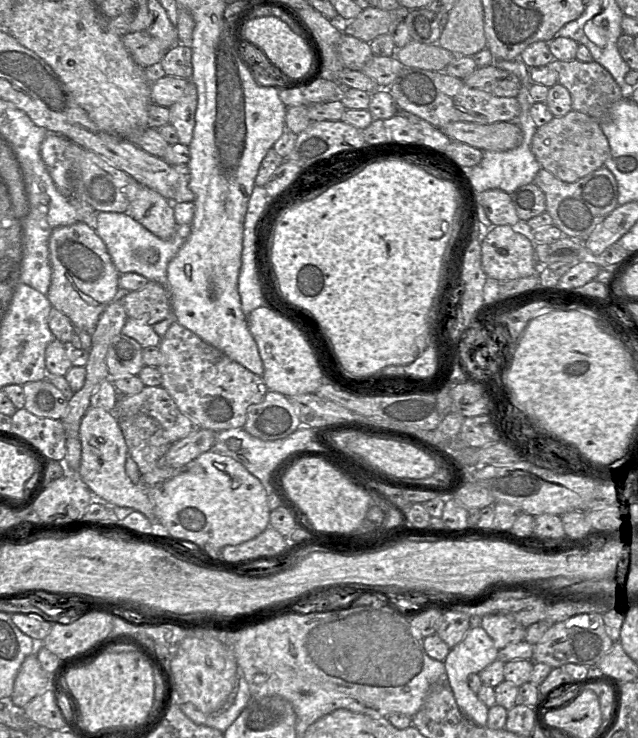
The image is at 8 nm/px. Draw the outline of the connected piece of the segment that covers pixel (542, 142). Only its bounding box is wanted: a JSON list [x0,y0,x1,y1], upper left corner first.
[531,110,610,183]

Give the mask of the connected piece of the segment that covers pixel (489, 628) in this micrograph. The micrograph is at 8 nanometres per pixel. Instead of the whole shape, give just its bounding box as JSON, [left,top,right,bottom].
[475,614,526,650]

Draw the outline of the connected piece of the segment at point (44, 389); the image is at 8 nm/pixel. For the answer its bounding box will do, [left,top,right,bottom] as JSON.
[23,379,68,420]

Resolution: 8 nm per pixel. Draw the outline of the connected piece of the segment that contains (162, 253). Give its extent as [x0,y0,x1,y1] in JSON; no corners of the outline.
[93,202,195,295]

